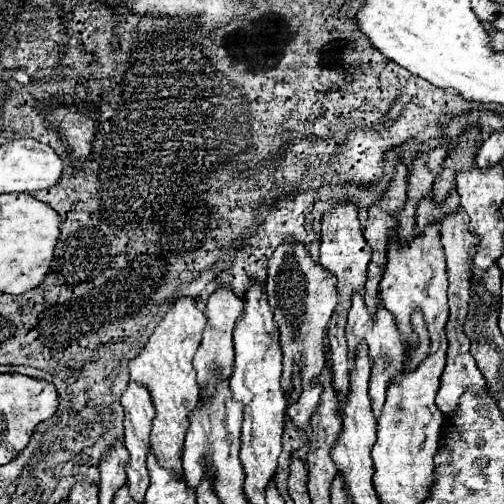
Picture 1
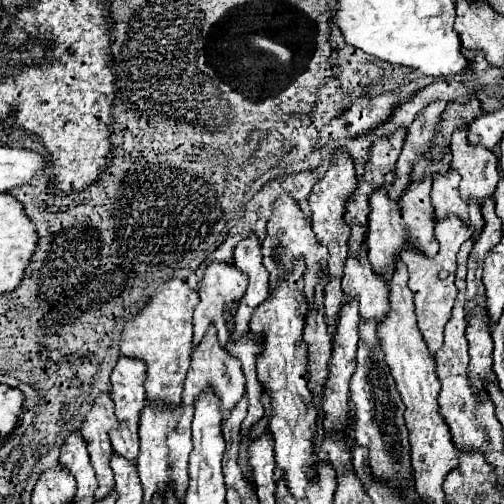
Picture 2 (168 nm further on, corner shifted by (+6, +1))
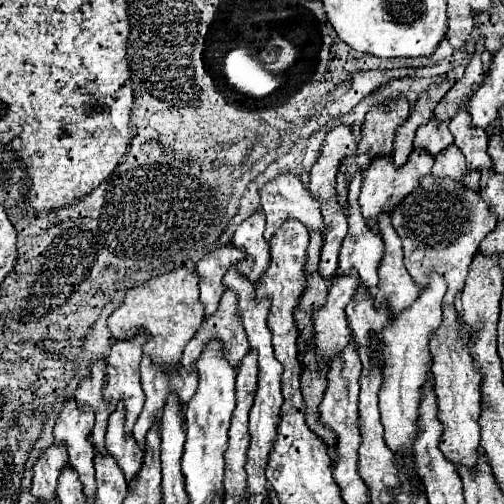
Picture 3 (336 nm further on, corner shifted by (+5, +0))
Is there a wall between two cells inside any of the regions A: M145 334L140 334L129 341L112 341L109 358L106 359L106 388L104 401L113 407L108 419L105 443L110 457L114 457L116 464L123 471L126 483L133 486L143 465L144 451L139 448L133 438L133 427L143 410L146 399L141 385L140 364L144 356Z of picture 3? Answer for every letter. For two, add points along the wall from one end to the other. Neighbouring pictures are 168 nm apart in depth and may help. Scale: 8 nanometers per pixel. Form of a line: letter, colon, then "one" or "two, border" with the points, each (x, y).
A: two, border (113, 407), (118, 403), (123, 405), (123, 429), (131, 436)

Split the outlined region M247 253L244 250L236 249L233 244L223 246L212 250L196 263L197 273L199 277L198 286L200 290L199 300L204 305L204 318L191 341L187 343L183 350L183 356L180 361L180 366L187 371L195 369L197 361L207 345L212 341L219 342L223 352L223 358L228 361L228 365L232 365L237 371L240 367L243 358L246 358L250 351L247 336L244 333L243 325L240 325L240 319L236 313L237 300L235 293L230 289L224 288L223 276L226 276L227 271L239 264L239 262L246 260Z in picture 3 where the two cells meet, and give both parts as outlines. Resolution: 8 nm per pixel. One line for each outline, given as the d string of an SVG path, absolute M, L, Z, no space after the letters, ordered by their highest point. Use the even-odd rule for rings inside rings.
M233 244L212 250L196 263L199 277L199 300L204 305L204 317L210 317L217 312L223 292L223 276L227 271L246 260L247 253L236 249Z
M226 289L220 300L220 305L217 308L217 312L210 317L204 317L195 333L195 337L192 337L191 341L187 343L183 350L183 356L180 361L180 366L185 368L187 371L195 369L197 361L207 345L210 345L212 341L219 342L223 352L223 358L228 361L228 365L232 365L237 371L240 367L243 358L246 358L247 353L250 351L250 346L248 345L247 336L244 333L243 325L240 325L240 319L236 313L237 300L235 293L232 293L230 289Z

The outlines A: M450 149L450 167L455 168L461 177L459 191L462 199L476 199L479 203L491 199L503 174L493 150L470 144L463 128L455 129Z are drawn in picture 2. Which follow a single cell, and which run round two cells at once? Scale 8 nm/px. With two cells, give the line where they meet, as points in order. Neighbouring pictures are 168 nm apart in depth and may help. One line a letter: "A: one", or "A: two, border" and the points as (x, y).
A: one

